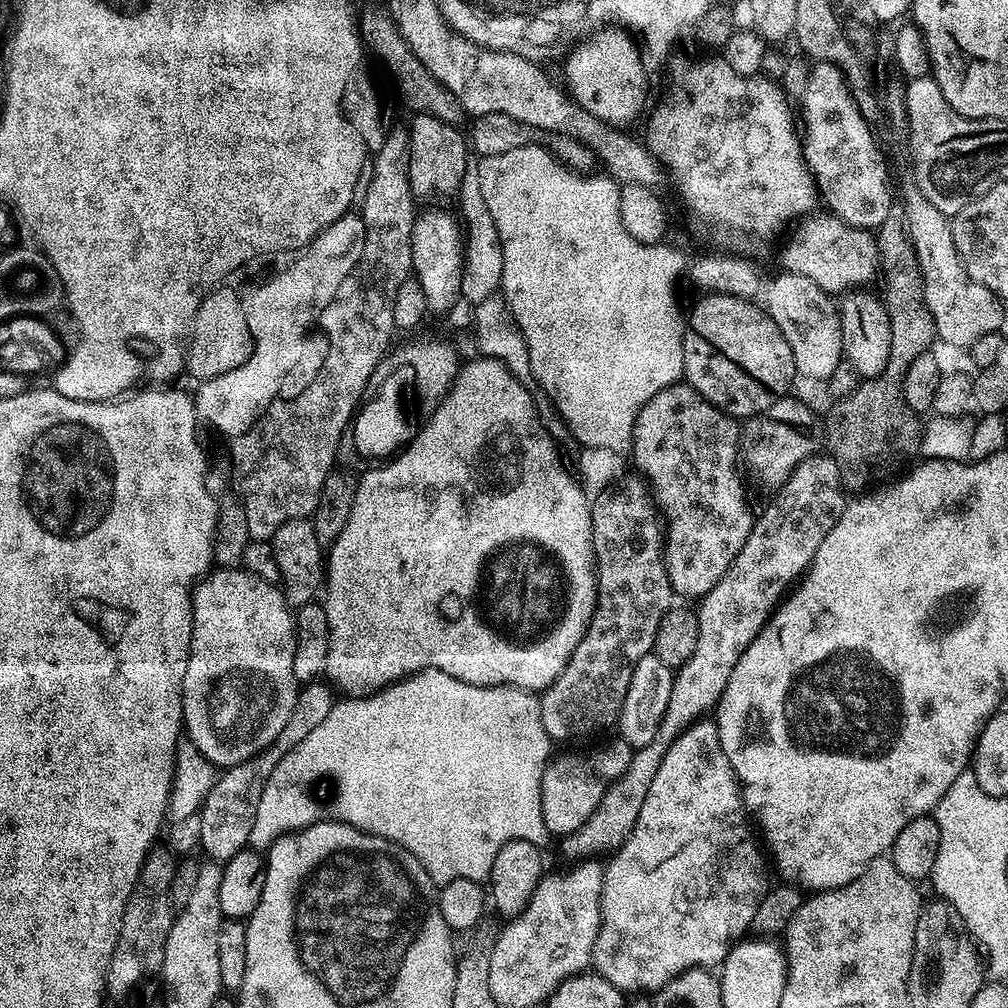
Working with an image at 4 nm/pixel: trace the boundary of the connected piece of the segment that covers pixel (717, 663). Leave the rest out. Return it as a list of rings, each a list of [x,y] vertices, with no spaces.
[[[813,454],[806,457],[792,471],[787,482],[780,485],[778,491],[773,495],[777,496],[773,498],[772,505],[761,516],[759,513],[755,517],[750,530],[750,538],[746,538],[746,546],[742,546],[742,550],[738,550],[738,558],[734,558],[734,562],[730,562],[726,574],[722,574],[722,578],[718,582],[718,586],[714,586],[714,590],[707,592],[699,601],[700,608],[695,609],[696,621],[698,622],[698,642],[694,646],[691,658],[680,668],[675,669],[672,677],[672,689],[670,690],[670,706],[666,706],[666,714],[662,718],[658,734],[647,746],[633,751],[628,769],[605,790],[597,808],[590,814],[585,824],[563,837],[562,842],[564,842],[566,855],[576,856],[572,858],[596,858],[601,855],[599,852],[611,853],[624,843],[624,839],[628,837],[626,825],[638,818],[638,810],[642,810],[642,802],[646,802],[646,790],[650,790],[650,782],[654,782],[654,774],[658,774],[658,766],[662,762],[666,750],[680,737],[685,728],[695,724],[705,714],[711,713],[719,704],[726,682],[730,678],[738,658],[746,650],[746,646],[750,646],[750,642],[763,630],[769,616],[781,603],[785,593],[793,587],[794,581],[808,571],[808,566],[818,550],[818,546],[822,544],[822,538],[826,538],[826,534],[830,534],[834,522],[842,514],[846,503],[846,489],[840,482],[840,467],[836,465],[836,461],[832,459],[831,455],[820,455]]]

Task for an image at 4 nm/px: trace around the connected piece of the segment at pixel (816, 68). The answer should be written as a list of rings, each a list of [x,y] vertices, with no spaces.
[[[813,63],[808,69],[808,81],[803,96],[798,100],[798,112],[804,115],[802,120],[802,151],[812,179],[816,181],[822,204],[827,211],[843,224],[851,228],[875,230],[889,219],[892,208],[892,192],[888,189],[888,168],[880,158],[880,150],[872,137],[869,121],[860,113],[848,84],[838,66],[825,63]]]

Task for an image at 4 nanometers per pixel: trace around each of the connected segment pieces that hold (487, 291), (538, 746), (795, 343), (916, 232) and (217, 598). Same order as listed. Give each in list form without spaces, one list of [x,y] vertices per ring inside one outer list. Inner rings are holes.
[[[469,170],[460,183],[458,201],[460,200],[459,219],[462,221],[464,237],[464,277],[460,283],[460,295],[472,306],[482,303],[486,298],[500,292],[502,278],[502,250],[500,235],[494,226],[494,218],[490,218],[490,210],[482,198],[482,186],[478,186],[478,174]]]
[[[428,668],[424,672],[415,672],[405,680],[397,680],[377,692],[367,696],[340,698],[332,705],[325,719],[306,738],[285,754],[278,763],[273,764],[272,773],[264,784],[264,793],[258,802],[258,810],[254,814],[254,824],[250,830],[249,845],[256,850],[267,849],[268,845],[285,832],[297,832],[319,820],[337,820],[343,824],[354,826],[358,830],[368,832],[372,836],[381,836],[414,854],[418,862],[428,872],[433,885],[443,886],[454,879],[472,879],[484,882],[489,879],[494,858],[508,842],[514,839],[525,839],[537,845],[543,845],[550,833],[543,824],[542,790],[543,770],[553,755],[554,741],[546,734],[542,726],[542,710],[540,696],[535,692],[527,692],[521,688],[512,688],[508,684],[494,686],[474,686],[454,678],[437,668]]]
[[[781,272],[768,286],[764,309],[781,330],[790,345],[799,377],[827,380],[843,359],[839,315],[830,304],[829,293],[824,292],[813,279],[793,272]]]
[[[908,182],[904,188],[904,204],[902,223],[912,240],[916,265],[920,267],[920,277],[924,283],[924,301],[932,315],[936,335],[952,348],[968,348],[999,326],[1001,301],[989,288],[974,282],[974,278],[966,274],[952,241],[949,217],[934,207],[914,182]]]
[[[243,567],[221,568],[209,571],[203,580],[199,581],[192,590],[192,637],[186,662],[186,678],[182,682],[182,710],[184,711],[183,731],[187,739],[200,751],[213,766],[220,770],[237,768],[247,760],[252,760],[274,744],[278,734],[285,729],[298,693],[298,681],[294,674],[294,650],[296,649],[296,621],[294,612],[284,599],[284,593],[276,584],[258,578]]]

